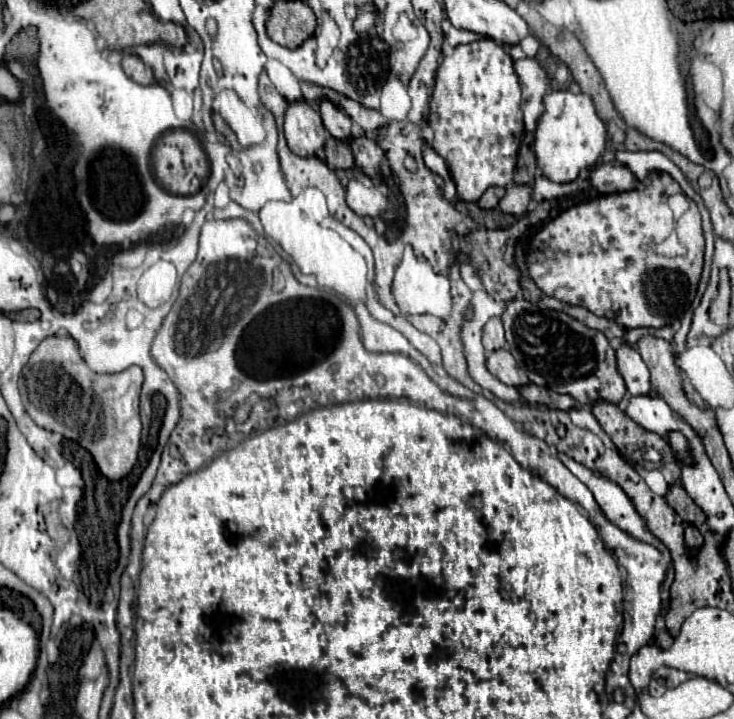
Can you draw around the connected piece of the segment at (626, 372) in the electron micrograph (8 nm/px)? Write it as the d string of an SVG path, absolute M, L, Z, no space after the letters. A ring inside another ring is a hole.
M622 343L616 349L616 359L618 359L618 371L624 379L630 395L654 393L654 389L650 385L650 371L636 349L632 349L628 343Z

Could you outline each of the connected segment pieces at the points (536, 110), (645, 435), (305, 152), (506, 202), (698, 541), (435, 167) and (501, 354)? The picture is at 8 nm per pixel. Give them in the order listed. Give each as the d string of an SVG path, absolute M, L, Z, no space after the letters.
M528 57L514 61L514 69L522 87L524 129L532 131L538 117L542 115L542 97L548 91L548 77L538 65L538 61L528 59Z
M596 401L592 405L592 413L598 419L600 427L606 431L606 435L612 439L612 443L618 447L620 453L624 453L628 457L640 457L638 453L630 453L630 449L632 447L634 449L636 447L656 449L662 455L662 473L664 473L666 481L674 483L676 459L674 459L670 443L664 437L642 429L638 423L634 423L630 417L626 417L624 411L620 411L614 403Z
M300 99L300 101L288 103L286 107L284 135L286 135L288 147L296 155L310 157L324 147L328 131L322 125L320 113L312 107L312 103L306 99Z
M510 185L506 187L506 195L500 199L500 211L520 217L532 199L532 187L530 185Z
M688 525L688 527L686 527L684 537L686 537L686 545L688 545L688 547L692 547L692 549L702 547L702 543L704 543L702 533L700 533L700 531L698 531L694 525Z
M426 147L424 149L424 163L428 165L428 169L432 169L434 173L438 173L442 179L450 179L448 167L444 165L444 159L432 147Z
M508 349L492 351L486 359L486 369L506 385L518 387L518 385L530 383L526 373L522 373L522 369L518 369L518 363L514 361L514 357L510 357Z

